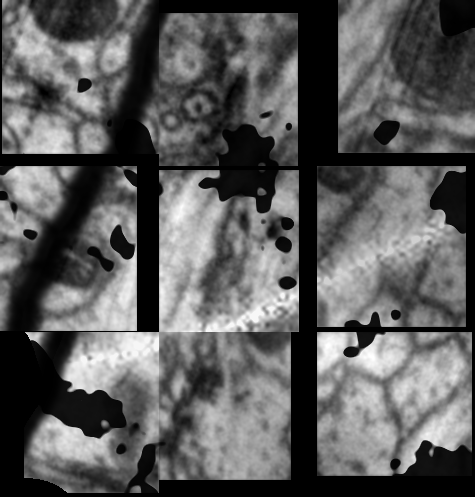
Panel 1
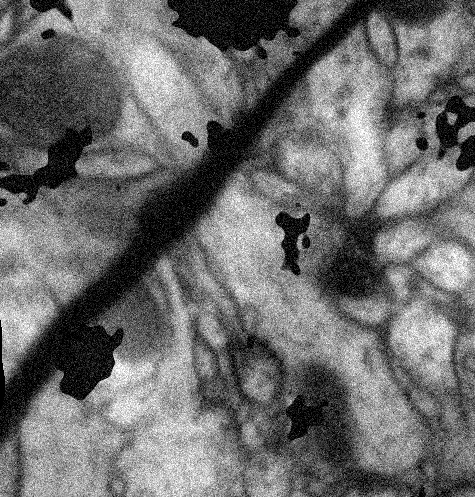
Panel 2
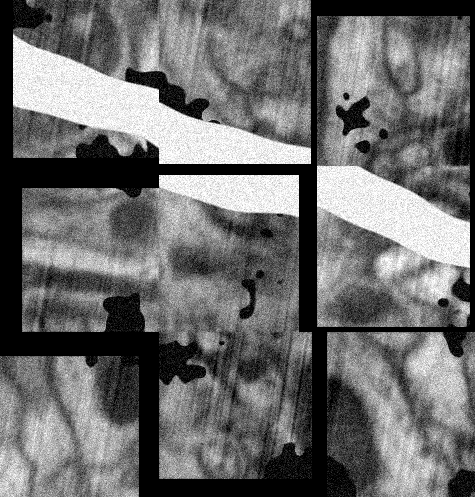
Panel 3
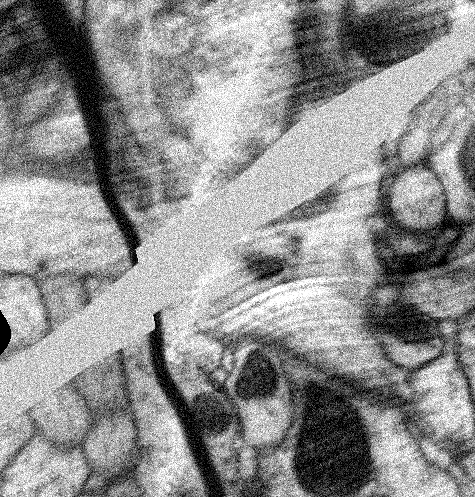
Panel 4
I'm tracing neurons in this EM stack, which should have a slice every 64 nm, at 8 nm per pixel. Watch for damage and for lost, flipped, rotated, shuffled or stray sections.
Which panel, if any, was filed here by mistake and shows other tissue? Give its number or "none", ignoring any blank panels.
none

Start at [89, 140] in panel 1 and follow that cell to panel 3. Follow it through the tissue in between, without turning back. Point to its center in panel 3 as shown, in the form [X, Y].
[414, 162]

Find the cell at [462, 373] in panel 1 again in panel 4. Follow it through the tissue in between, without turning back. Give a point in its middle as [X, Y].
[40, 480]

